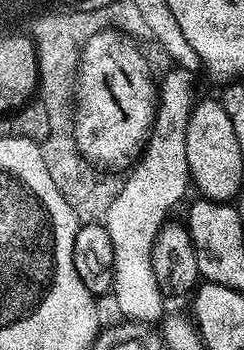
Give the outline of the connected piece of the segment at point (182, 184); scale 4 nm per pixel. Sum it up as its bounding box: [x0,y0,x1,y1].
[107,67,196,323]

